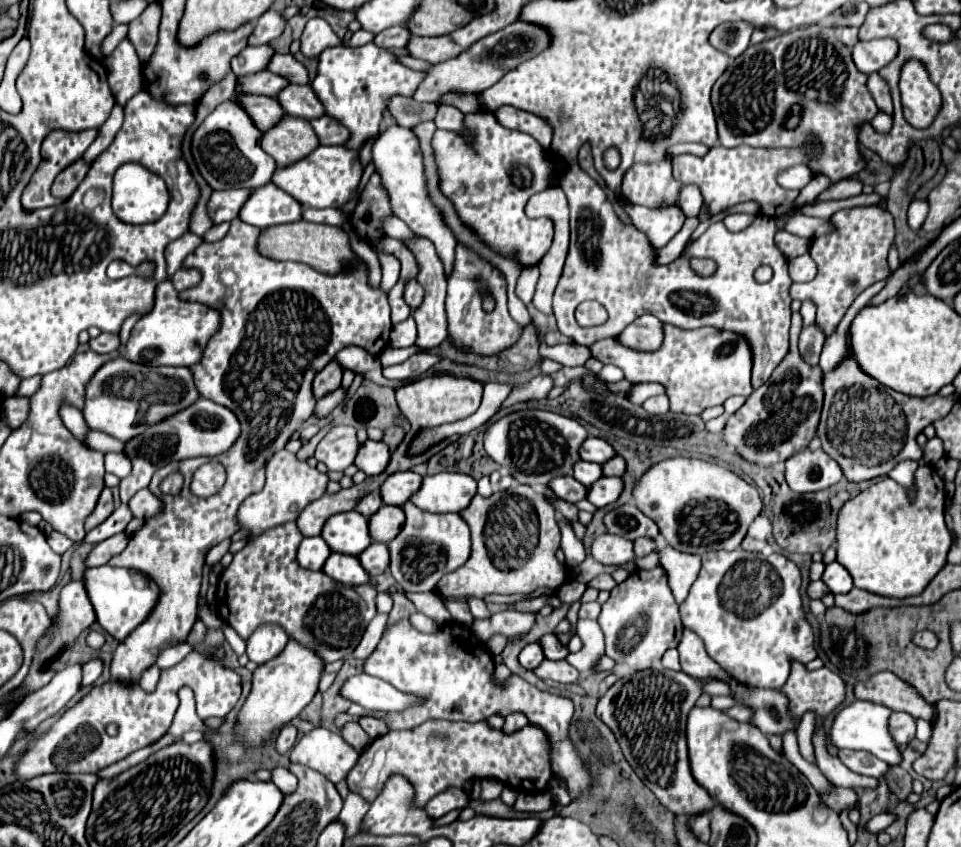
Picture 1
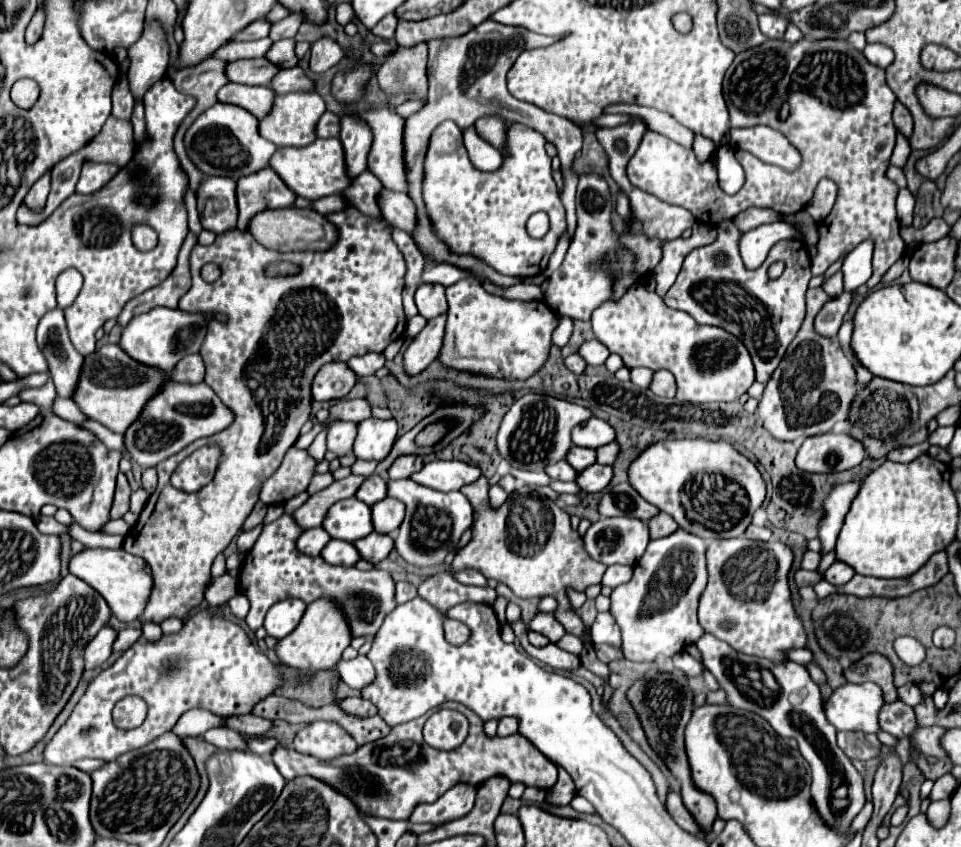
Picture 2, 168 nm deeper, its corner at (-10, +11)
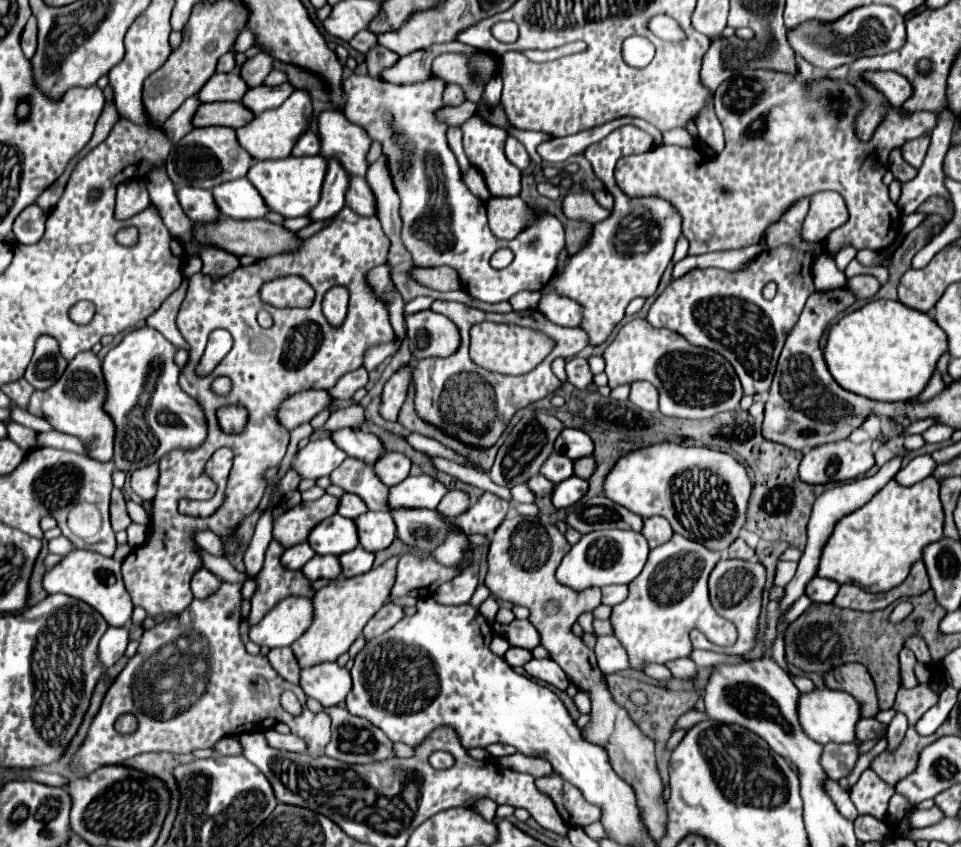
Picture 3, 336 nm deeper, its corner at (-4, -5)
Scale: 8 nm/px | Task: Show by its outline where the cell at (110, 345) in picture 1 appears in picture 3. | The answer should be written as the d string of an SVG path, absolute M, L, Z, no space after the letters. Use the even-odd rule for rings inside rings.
M184 276L180 288L176 288L176 290L162 302L162 306L160 306L154 314L150 314L150 316L146 318L146 324L148 324L150 328L162 332L162 334L164 334L172 344L176 344L178 348L188 348L188 346L184 344L184 338L180 336L178 328L176 328L176 322L174 322L174 320L176 320L176 314L178 314L178 308L180 308L180 304L184 302L186 290L188 290L188 276Z

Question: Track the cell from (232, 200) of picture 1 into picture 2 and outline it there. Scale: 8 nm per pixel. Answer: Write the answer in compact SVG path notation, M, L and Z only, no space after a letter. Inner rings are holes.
M204 176L196 190L198 212L204 230L214 234L236 228L236 182L224 176Z

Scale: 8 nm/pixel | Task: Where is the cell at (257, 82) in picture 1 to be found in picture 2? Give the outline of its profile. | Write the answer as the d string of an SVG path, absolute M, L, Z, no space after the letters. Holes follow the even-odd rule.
M266 58L226 62L226 76L230 76L230 82L236 82L236 84L268 86L276 72L278 72L278 66L274 66Z

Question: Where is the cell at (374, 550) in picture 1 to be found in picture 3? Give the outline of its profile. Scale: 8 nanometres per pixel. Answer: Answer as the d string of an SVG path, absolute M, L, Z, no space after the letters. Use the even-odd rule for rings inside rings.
M358 546L352 552L346 552L344 556L340 556L340 564L342 564L342 574L346 578L354 578L354 576L366 574L368 570L372 570L374 554Z

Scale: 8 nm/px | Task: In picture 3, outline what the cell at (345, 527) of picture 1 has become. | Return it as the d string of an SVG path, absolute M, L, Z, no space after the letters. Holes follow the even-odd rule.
M334 514L320 522L314 532L308 536L308 544L314 548L316 554L336 554L342 556L354 550L358 542L358 530L354 520L348 520L340 514Z

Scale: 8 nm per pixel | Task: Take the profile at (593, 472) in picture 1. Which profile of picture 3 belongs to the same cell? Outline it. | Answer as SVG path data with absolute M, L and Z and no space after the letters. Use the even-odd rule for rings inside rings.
M552 454L540 472L542 472L548 480L552 480L554 484L560 484L560 482L564 482L566 478L574 476L574 466L572 466L572 460L568 460L566 456Z

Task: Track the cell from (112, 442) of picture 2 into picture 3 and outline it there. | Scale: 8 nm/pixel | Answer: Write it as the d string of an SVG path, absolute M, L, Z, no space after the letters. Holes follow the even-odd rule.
M58 430L38 434L36 442L38 442L38 446L52 446L52 448L62 448L62 450L72 450L72 452L78 452L78 454L88 452L88 446L78 436L64 434L64 432L58 432Z

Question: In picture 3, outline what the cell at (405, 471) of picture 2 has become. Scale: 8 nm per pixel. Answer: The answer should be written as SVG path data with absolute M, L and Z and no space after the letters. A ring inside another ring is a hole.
M386 452L376 462L376 474L386 486L400 484L402 480L406 480L410 476L410 460L404 454Z

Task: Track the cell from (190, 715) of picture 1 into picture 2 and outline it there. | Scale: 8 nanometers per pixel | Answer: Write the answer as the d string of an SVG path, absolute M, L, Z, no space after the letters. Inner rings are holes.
M244 714L244 716L230 716L226 718L226 726L236 730L236 732L246 732L246 734L266 734L268 730L272 730L272 720L262 718L262 716L254 716L254 714Z

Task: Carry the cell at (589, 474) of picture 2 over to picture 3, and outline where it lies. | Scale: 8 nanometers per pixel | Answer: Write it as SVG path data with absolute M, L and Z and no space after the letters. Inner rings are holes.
M572 476L560 484L556 484L556 492L552 492L552 504L556 508L568 508L576 504L588 492L588 482Z

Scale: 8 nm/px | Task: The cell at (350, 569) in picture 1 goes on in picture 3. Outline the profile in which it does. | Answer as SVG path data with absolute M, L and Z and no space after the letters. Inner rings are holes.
M314 556L304 568L304 574L310 576L310 580L320 580L320 578L328 578L334 580L342 574L342 566L338 556Z

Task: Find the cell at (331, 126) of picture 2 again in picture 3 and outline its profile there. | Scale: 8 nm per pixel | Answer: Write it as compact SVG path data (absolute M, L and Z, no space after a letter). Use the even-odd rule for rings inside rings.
M306 130L306 132L300 136L300 140L296 142L292 154L294 154L294 156L320 154L320 140L318 140L318 136L316 136L312 130Z

